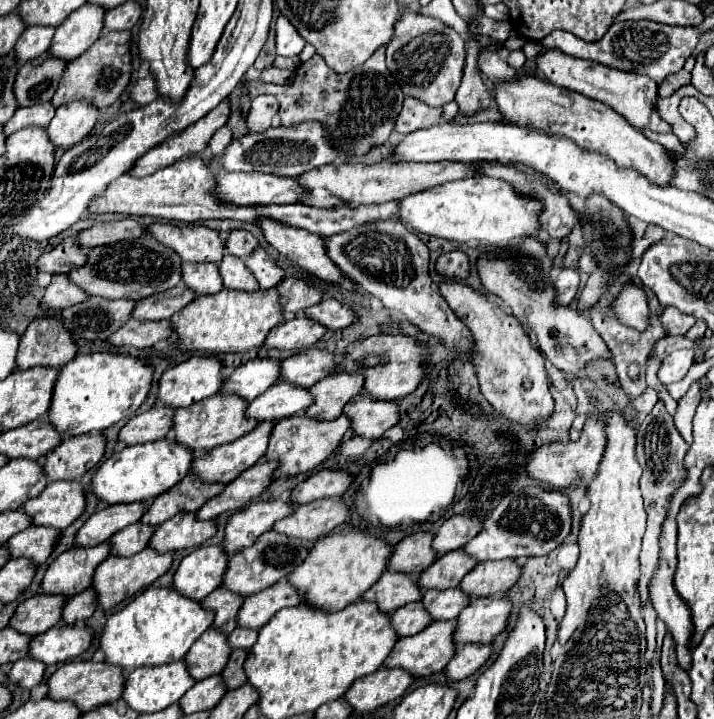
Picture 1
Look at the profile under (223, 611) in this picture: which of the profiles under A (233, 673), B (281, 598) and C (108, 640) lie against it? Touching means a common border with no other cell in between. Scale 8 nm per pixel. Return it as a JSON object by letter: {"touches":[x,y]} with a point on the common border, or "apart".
{"A":"apart","B":{"touches":[237,612]},"C":{"touches":[206,611]}}

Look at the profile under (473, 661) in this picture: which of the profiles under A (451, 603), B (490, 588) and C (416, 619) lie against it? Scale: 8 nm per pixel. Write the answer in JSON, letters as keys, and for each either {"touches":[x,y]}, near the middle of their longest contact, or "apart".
{"A":"apart","B":"apart","C":"apart"}

